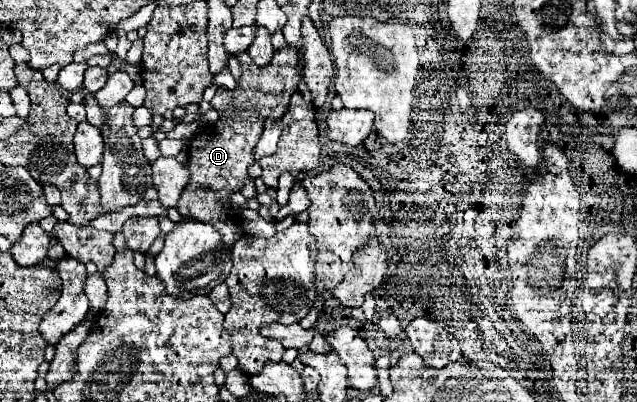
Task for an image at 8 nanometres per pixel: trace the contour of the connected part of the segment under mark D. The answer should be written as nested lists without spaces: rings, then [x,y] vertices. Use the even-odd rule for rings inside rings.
[[[285,46],[275,50],[271,64],[257,66],[247,52],[237,56],[241,62],[241,78],[237,80],[237,88],[217,88],[215,98],[211,100],[213,108],[219,112],[219,120],[215,124],[207,124],[199,128],[197,134],[211,136],[195,136],[189,140],[189,160],[187,166],[191,170],[191,180],[185,186],[177,210],[181,216],[205,222],[215,226],[223,234],[223,242],[231,246],[237,238],[241,238],[237,214],[229,204],[229,196],[239,192],[245,180],[249,178],[247,168],[253,162],[253,148],[263,132],[265,120],[280,120],[289,110],[289,100],[295,92],[299,92],[301,82],[301,50],[297,46]]]

